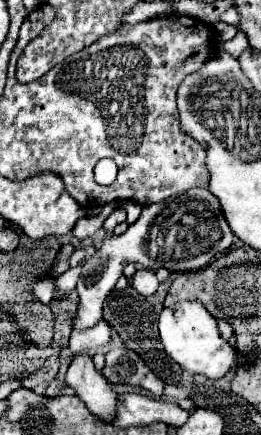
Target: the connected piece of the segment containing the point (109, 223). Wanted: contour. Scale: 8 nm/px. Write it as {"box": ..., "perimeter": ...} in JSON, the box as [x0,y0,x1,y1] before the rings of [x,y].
{"box":[104,208,126,232],"perimeter":[[[116,208],[116,210],[106,218],[106,222],[104,222],[106,232],[112,232],[112,230],[114,230],[114,226],[116,226],[116,224],[120,224],[120,222],[126,222],[126,212],[124,212],[122,208]]]}

